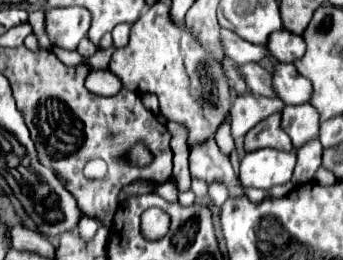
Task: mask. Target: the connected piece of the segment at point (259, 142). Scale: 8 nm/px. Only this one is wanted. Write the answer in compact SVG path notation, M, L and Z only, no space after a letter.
M280 113L268 117L266 121L258 123L254 129L250 129L246 133L244 149L248 153L264 149L264 147L272 147L272 149L280 149L280 151L294 149L294 145L290 143L290 137L280 129Z

